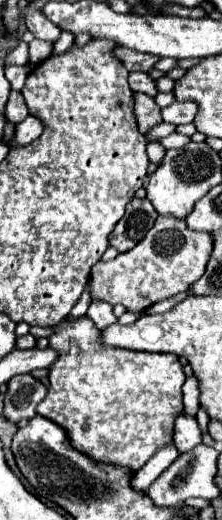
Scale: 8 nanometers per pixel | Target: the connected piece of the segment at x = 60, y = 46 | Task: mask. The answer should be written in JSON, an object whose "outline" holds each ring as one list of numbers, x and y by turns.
{"outline":[[63,32,63,36,57,40,57,44,53,46,53,52,51,52,51,56,57,56,57,54,63,54,63,52,67,52,71,46,73,46,73,34,67,34,67,32]]}

